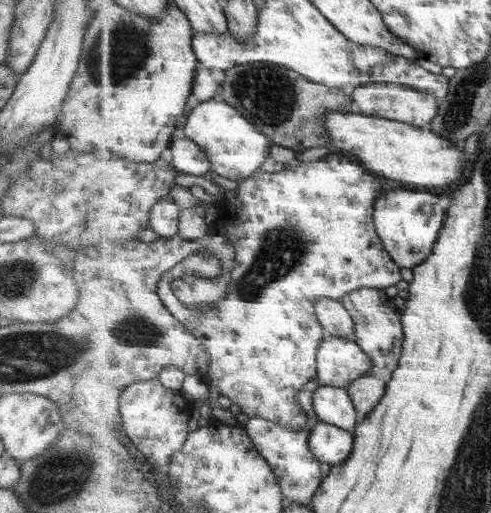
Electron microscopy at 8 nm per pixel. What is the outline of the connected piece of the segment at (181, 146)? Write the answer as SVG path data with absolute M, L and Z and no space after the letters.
M184 135L172 141L168 153L172 165L180 173L204 177L213 173L208 154Z

